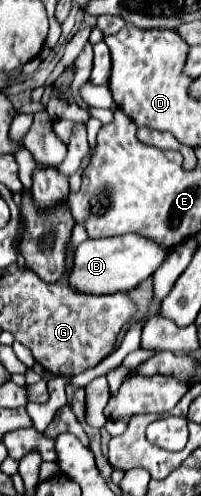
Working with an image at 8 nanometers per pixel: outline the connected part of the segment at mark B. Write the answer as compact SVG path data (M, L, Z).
M123 234L113 238L89 238L75 248L73 272L69 276L69 286L77 292L127 292L133 290L137 284L153 276L153 272L163 264L169 250L157 244L147 236L137 234Z

